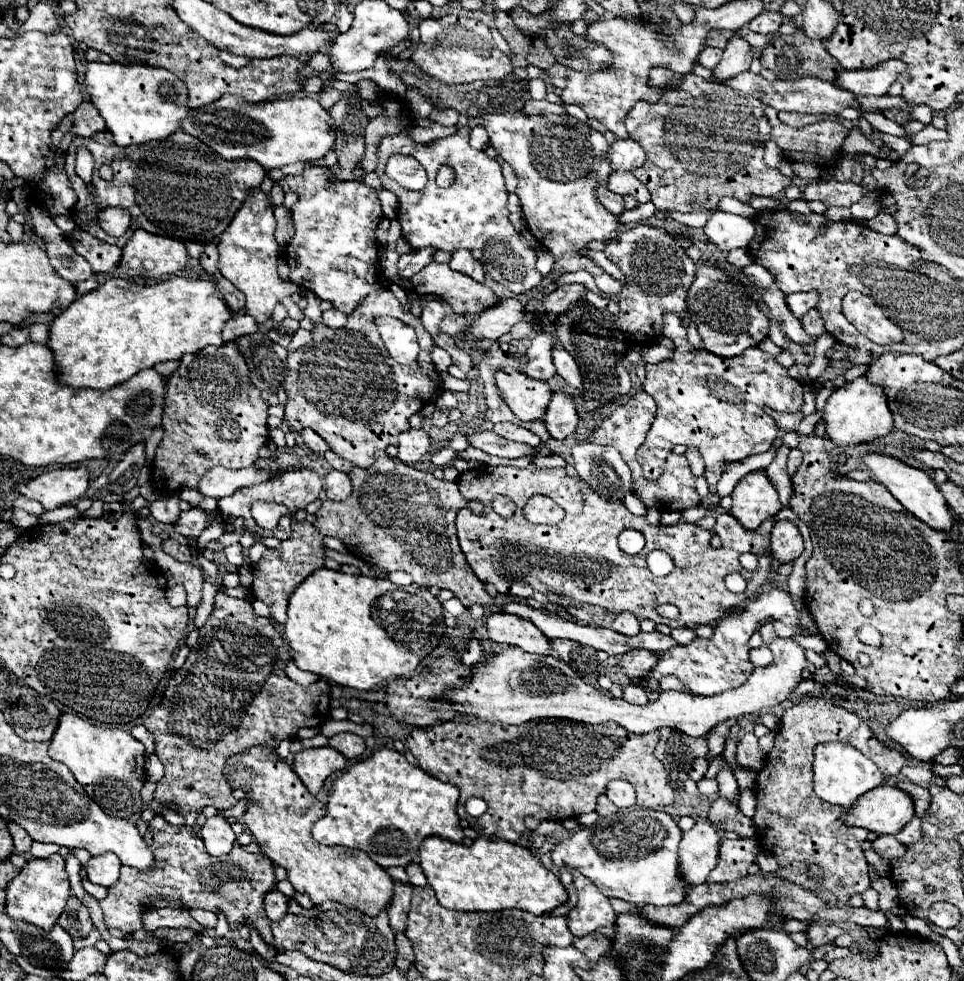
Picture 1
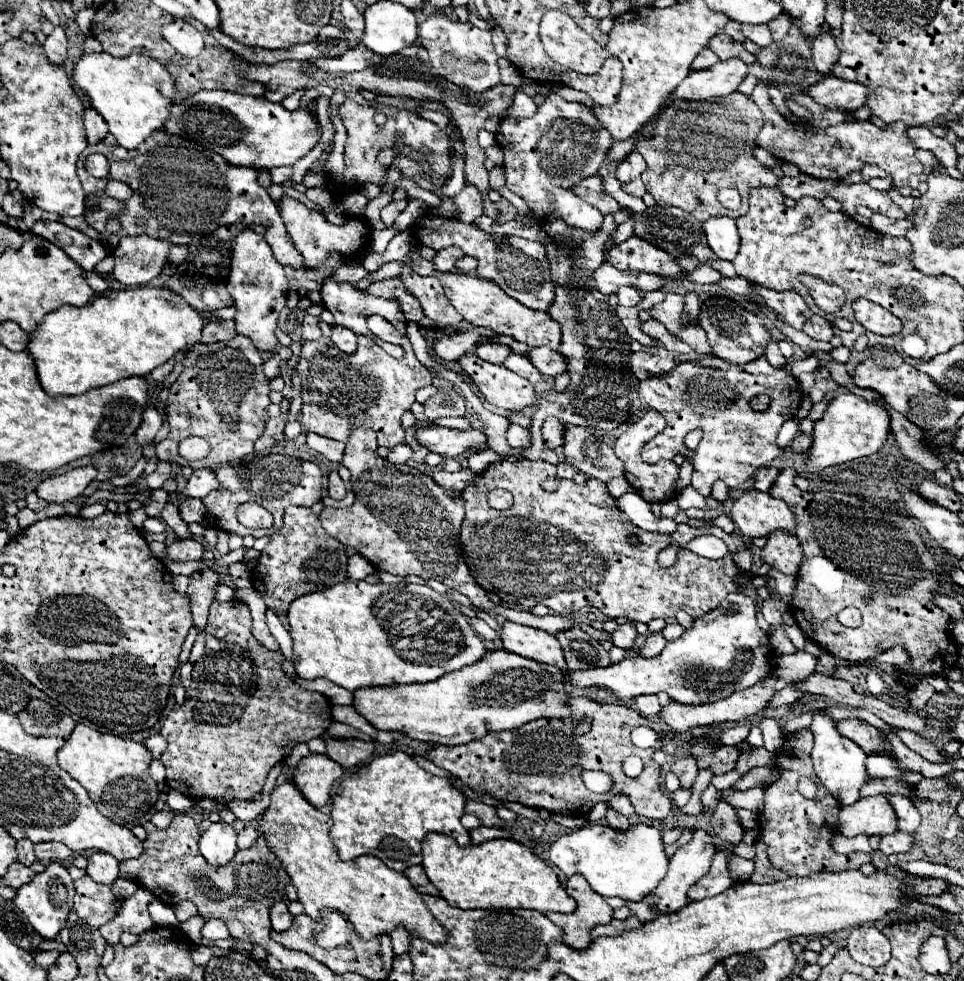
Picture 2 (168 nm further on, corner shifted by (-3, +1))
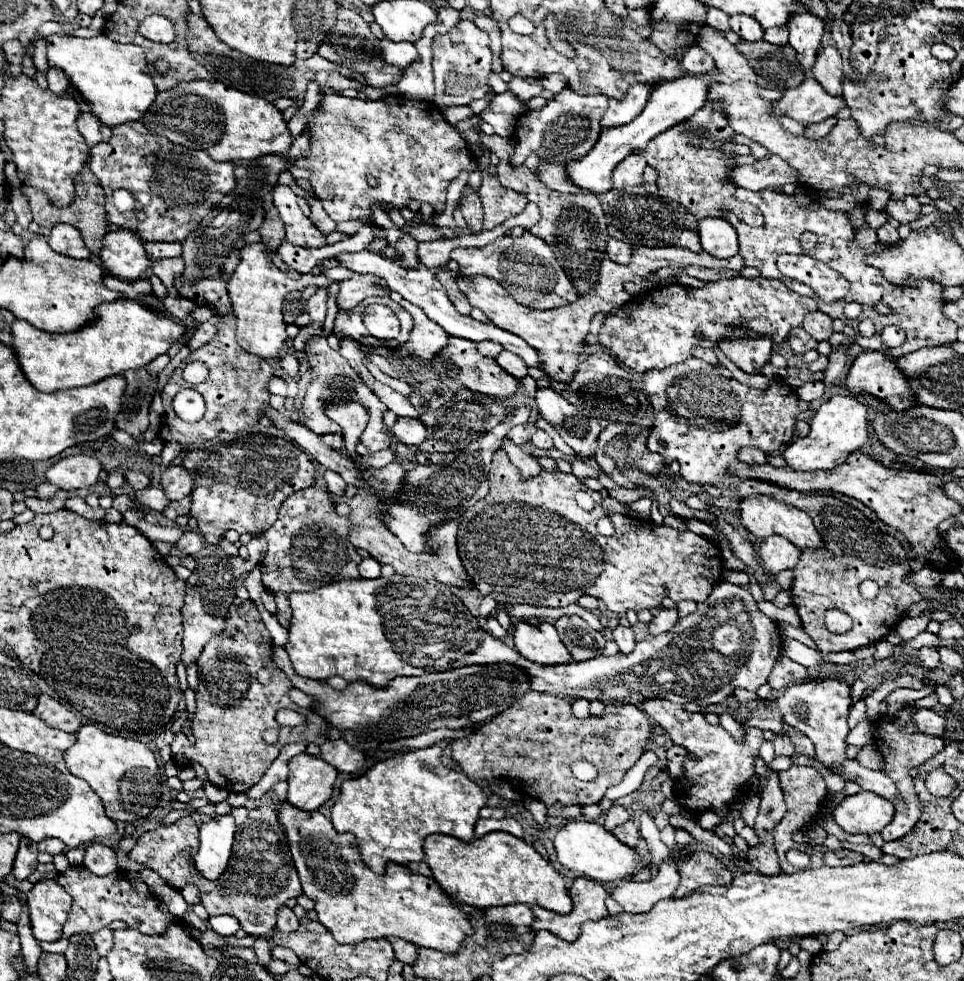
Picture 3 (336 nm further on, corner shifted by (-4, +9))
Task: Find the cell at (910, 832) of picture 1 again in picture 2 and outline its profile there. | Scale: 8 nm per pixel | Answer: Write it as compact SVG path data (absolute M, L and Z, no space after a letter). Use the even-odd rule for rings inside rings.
M888 796L888 798L898 814L898 830L902 830L906 834L914 834L916 828L920 826L920 814L918 814L916 806L904 796Z

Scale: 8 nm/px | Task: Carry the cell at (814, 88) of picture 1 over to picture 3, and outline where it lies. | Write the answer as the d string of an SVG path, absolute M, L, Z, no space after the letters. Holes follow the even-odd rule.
M833 116L822 122L810 124L805 127L805 136L809 139L820 139L831 131L837 121L838 119Z

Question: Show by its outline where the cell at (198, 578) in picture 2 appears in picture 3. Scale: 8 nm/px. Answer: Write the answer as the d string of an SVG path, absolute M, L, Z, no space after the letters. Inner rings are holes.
M255 536L249 544L249 560L243 560L239 556L205 556L197 560L195 570L191 572L189 580L187 580L187 596L185 596L185 604L181 608L181 616L183 616L183 654L181 654L181 662L187 666L195 664L199 654L205 648L205 642L209 642L213 636L219 636L221 632L225 632L225 620L227 620L227 610L229 604L233 604L235 600L235 580L245 576L247 572L253 570L253 566L257 566L263 556L265 556L265 538L263 536Z

